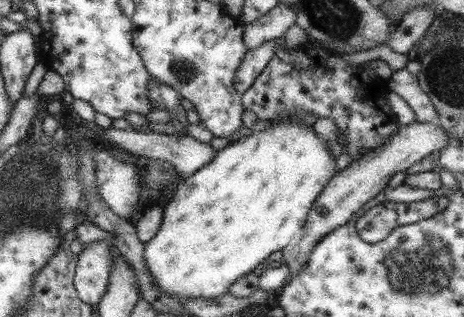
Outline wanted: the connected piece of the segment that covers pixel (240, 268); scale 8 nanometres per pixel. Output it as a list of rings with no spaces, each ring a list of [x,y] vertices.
[[[276,121],[264,131],[242,137],[232,145],[220,149],[208,165],[182,179],[170,195],[170,201],[162,205],[164,217],[158,233],[144,245],[144,263],[154,279],[154,287],[166,297],[180,301],[188,299],[216,299],[228,293],[228,287],[242,275],[248,275],[268,255],[282,251],[290,245],[292,237],[306,223],[308,211],[314,201],[336,175],[336,161],[326,143],[300,123]]]

